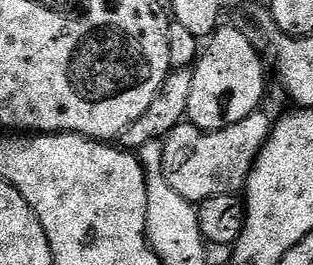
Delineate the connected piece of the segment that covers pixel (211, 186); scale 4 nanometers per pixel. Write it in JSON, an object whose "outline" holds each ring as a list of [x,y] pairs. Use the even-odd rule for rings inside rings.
{"outline":[[[254,110],[245,120],[237,120],[237,124],[229,124],[224,130],[202,130],[184,120],[162,141],[165,180],[169,180],[170,186],[185,196],[185,200],[196,204],[209,200],[209,196],[239,194],[246,187],[249,172],[271,135],[273,118],[265,110]]]}

